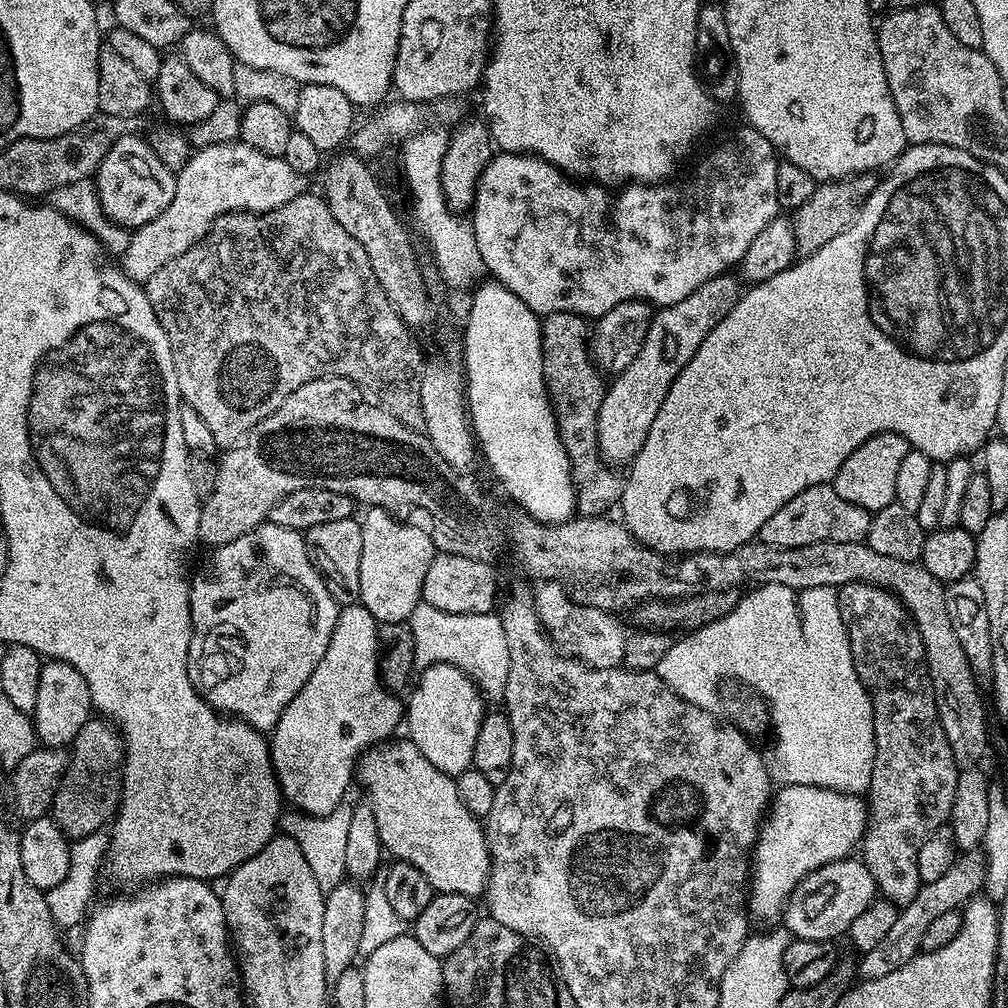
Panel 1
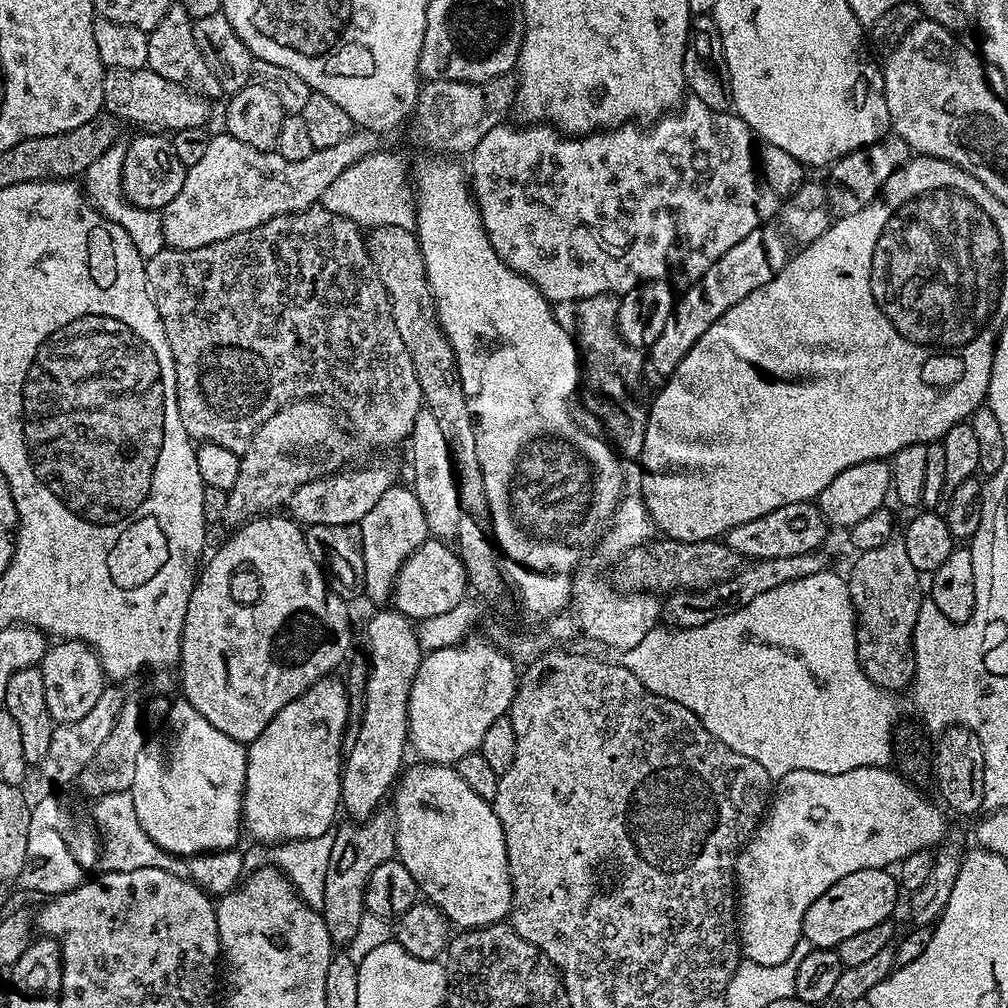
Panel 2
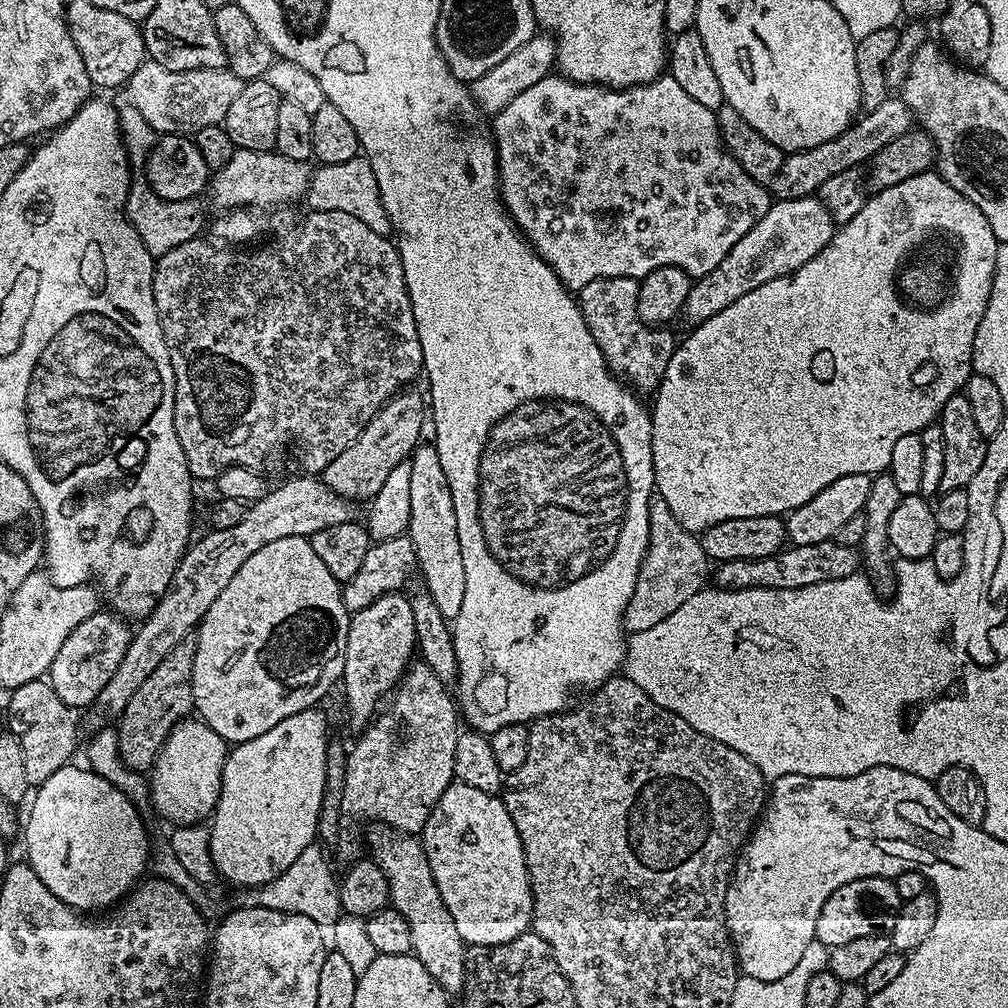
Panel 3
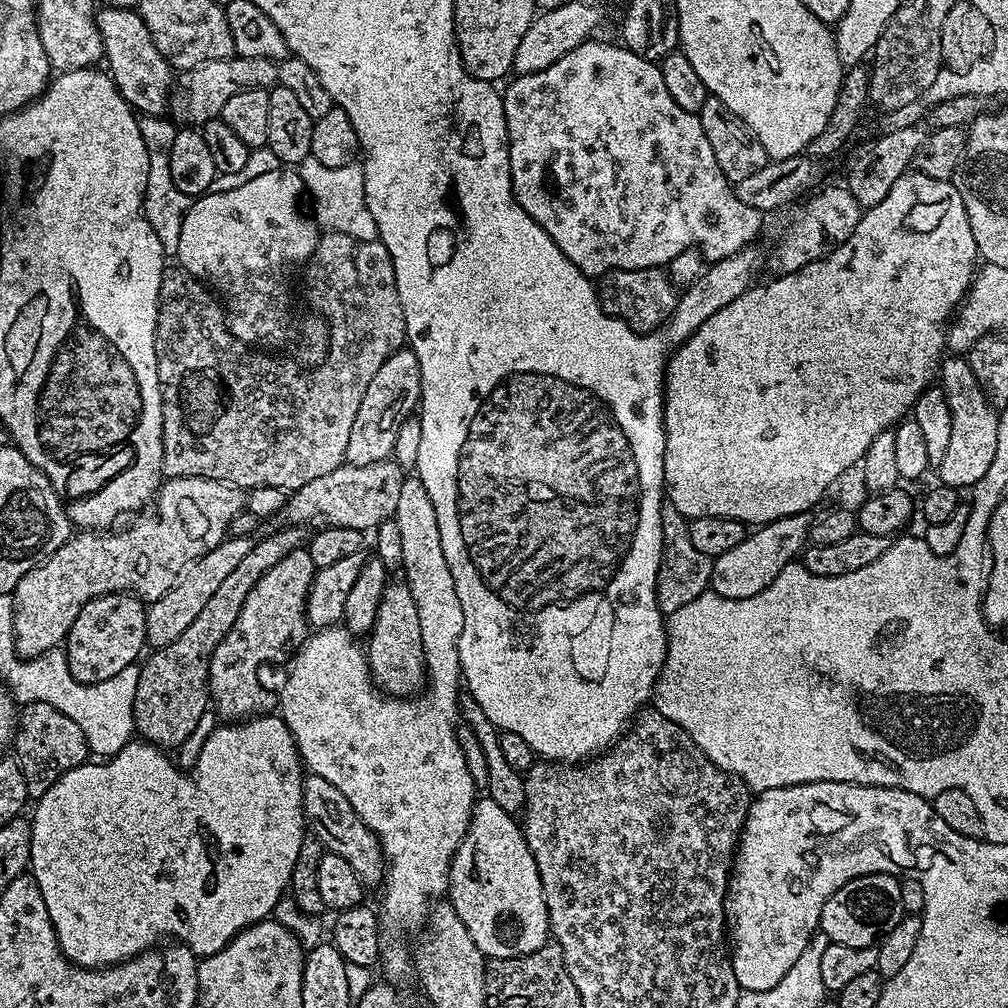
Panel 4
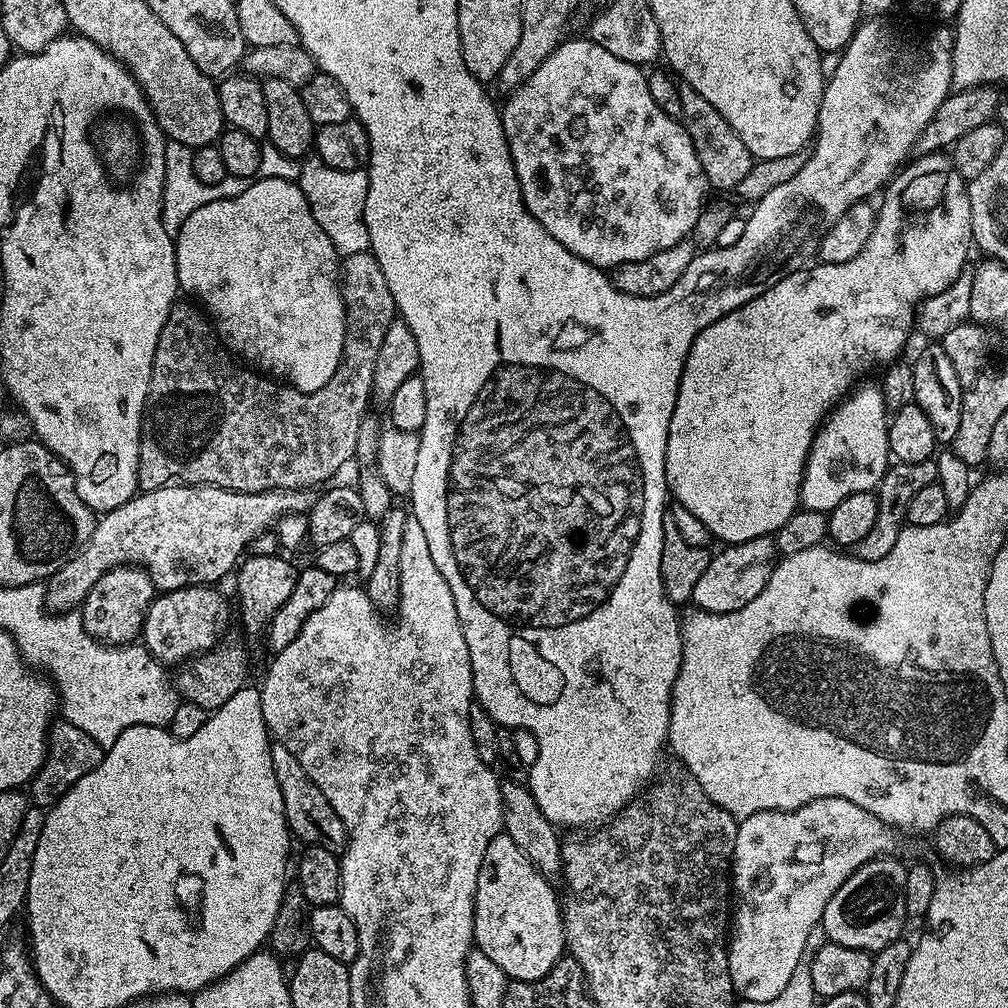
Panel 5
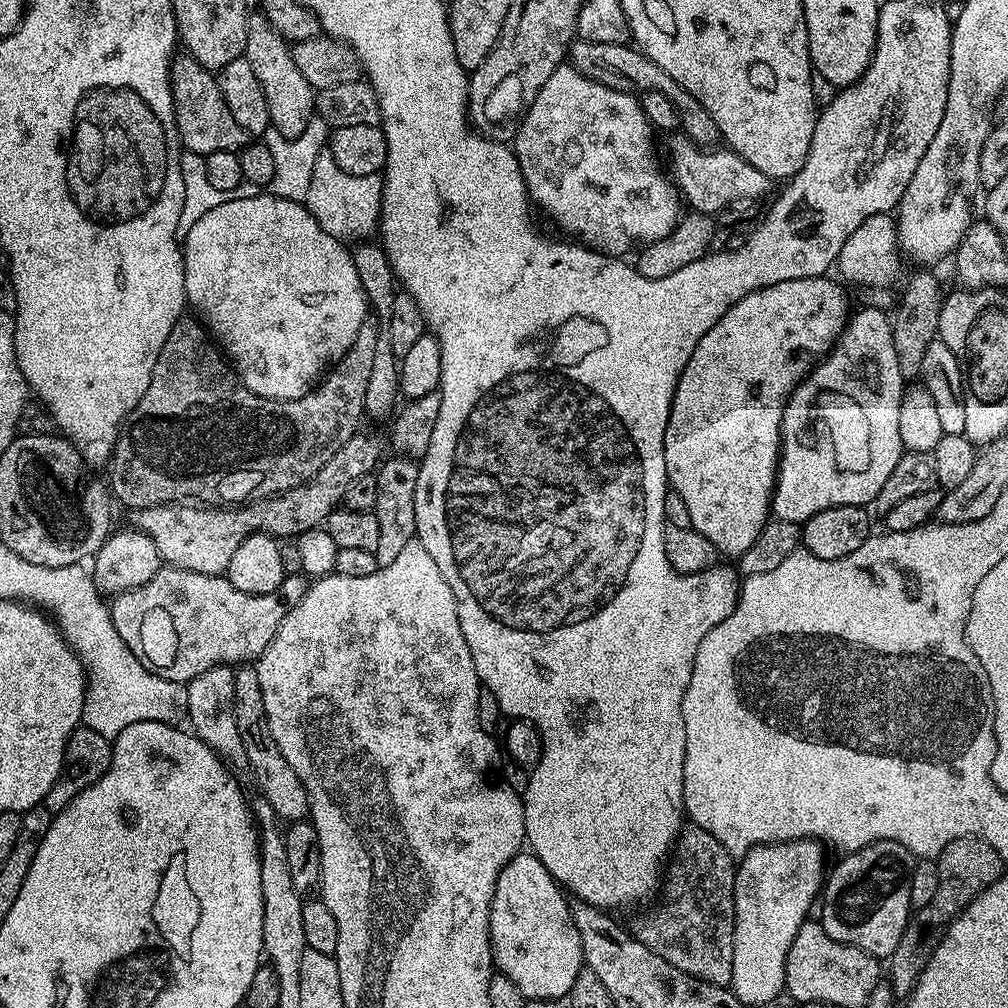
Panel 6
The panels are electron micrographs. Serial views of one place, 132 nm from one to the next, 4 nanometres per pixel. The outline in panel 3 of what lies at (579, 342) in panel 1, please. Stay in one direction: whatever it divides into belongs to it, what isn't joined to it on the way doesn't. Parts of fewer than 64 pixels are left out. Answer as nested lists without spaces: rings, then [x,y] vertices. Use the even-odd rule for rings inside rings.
[[[594,278],[594,282],[586,282],[586,286],[580,288],[578,303],[582,310],[582,318],[586,318],[586,326],[594,342],[598,342],[598,350],[602,350],[602,358],[608,363],[612,375],[631,386],[637,393],[652,394],[660,387],[678,340],[668,333],[667,327],[644,324],[642,318],[638,318],[639,290],[640,280],[634,278]]]

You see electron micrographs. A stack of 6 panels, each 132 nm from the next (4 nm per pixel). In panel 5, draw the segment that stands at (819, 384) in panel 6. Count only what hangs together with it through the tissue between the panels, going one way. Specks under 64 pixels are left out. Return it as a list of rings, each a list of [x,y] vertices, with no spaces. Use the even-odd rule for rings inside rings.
[[[861,383],[828,414],[816,433],[800,487],[800,503],[807,511],[832,512],[842,498],[879,489],[890,467],[888,421],[884,389]]]

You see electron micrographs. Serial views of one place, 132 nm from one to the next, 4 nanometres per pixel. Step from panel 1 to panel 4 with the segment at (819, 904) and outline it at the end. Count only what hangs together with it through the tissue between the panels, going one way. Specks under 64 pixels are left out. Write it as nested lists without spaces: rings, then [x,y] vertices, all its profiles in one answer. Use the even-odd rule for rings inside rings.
[[[869,870],[846,882],[822,906],[819,931],[827,934],[829,941],[842,946],[871,948],[883,940],[886,933],[894,930],[898,922],[906,915],[902,906],[900,880],[892,877],[888,870]]]

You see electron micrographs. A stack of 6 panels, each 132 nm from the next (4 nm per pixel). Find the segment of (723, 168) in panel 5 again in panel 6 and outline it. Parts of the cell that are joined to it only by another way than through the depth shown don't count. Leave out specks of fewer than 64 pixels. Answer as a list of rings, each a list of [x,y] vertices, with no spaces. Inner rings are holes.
[[[576,38],[573,39],[566,56],[571,67],[579,70],[587,80],[593,80],[611,88],[639,90],[640,92],[658,90],[658,94],[666,94],[666,98],[670,98],[674,110],[678,110],[679,131],[683,135],[694,141],[699,148],[712,150],[721,143],[722,137],[718,130],[718,122],[714,122],[714,118],[710,118],[706,106],[702,106],[698,102],[698,98],[694,98],[694,94],[682,90],[682,86],[678,86],[678,82],[674,82],[674,78],[670,78],[670,74],[666,74],[662,70],[662,66],[658,66],[650,58],[646,58],[639,48],[629,46],[627,43],[590,42]]]

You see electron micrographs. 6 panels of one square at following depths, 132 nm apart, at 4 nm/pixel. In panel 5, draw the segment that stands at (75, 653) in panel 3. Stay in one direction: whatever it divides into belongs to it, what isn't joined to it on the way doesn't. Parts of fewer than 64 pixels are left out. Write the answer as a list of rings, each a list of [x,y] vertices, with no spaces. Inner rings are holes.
[[[135,566],[115,568],[102,574],[102,578],[94,582],[90,594],[86,594],[84,603],[79,605],[78,611],[85,630],[101,644],[130,644],[143,633],[148,607],[157,595],[152,579],[144,569]]]

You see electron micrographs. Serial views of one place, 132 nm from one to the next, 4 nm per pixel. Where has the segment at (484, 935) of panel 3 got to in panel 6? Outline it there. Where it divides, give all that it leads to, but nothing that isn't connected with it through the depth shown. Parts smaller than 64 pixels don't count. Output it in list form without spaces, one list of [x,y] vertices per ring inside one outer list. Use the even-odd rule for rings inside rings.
[[[521,850],[517,856],[510,858],[510,862],[506,862],[502,874],[498,874],[498,882],[494,886],[494,898],[490,902],[488,917],[490,918],[492,958],[495,967],[498,969],[499,975],[510,978],[510,982],[514,982],[514,986],[518,986],[518,990],[524,997],[528,1000],[553,1000],[554,998],[562,998],[562,994],[566,994],[570,990],[570,986],[574,986],[578,974],[585,967],[585,962],[582,954],[582,938],[578,934],[578,926],[574,926],[572,904],[564,889],[556,883],[555,878],[550,874],[550,870],[546,870],[546,866],[542,866],[542,862],[537,856],[532,855],[531,851]]]

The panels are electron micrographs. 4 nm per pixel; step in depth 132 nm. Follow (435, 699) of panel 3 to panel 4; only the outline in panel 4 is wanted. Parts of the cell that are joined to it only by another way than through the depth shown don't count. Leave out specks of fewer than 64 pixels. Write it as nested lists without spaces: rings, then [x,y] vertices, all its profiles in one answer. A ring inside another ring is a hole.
[[[389,579],[388,585],[382,590],[382,602],[378,602],[376,621],[366,640],[366,655],[372,683],[381,692],[408,698],[425,687],[426,669],[418,606],[403,579]]]

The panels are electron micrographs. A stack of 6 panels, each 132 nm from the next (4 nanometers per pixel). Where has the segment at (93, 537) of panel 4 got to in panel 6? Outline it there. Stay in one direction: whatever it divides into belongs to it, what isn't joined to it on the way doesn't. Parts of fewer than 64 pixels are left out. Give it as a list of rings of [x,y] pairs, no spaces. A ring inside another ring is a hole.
[[[360,430],[308,483],[278,496],[253,500],[243,506],[197,506],[192,502],[177,502],[137,508],[131,513],[131,523],[139,532],[145,532],[154,546],[158,546],[158,554],[165,565],[218,576],[227,573],[234,550],[238,550],[244,539],[255,532],[266,532],[273,538],[295,538],[306,530],[321,527],[331,512],[341,507],[350,485],[362,478],[362,474],[377,471],[385,455],[384,448],[386,452],[385,441],[383,444],[378,437],[367,436],[364,430]]]

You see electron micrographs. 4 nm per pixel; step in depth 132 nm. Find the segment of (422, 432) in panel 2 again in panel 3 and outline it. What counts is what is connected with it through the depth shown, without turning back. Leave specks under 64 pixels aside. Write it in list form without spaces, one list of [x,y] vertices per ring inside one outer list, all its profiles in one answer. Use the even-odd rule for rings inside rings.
[[[431,443],[417,444],[407,461],[410,466],[410,522],[406,535],[412,539],[419,579],[424,579],[423,591],[434,598],[434,606],[446,618],[454,618],[462,610],[462,598],[466,595],[466,569],[462,566],[462,546],[458,546],[458,522],[454,518],[454,500],[450,498],[450,486],[446,474],[442,474],[442,462],[438,462],[438,450]]]

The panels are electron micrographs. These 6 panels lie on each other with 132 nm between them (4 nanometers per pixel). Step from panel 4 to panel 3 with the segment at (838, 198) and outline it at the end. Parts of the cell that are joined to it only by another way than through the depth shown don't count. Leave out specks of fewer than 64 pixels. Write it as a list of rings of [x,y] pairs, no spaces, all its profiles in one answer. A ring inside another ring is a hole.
[[[819,195],[793,200],[776,200],[754,222],[754,226],[730,249],[730,254],[710,270],[710,274],[699,277],[693,283],[690,294],[686,294],[686,302],[682,313],[689,325],[695,326],[714,318],[714,314],[726,310],[738,298],[750,294],[750,290],[758,290],[758,286],[766,286],[766,282],[774,282],[774,278],[782,278],[794,274],[798,266],[806,266],[814,254],[818,254],[830,242],[837,230],[830,210],[820,201]]]

